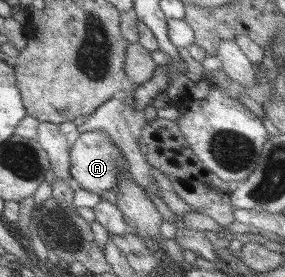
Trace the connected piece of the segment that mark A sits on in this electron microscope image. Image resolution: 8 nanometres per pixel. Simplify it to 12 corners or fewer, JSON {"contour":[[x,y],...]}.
{"contour":[[80,134],[72,176],[99,195],[130,167],[109,134]]}

